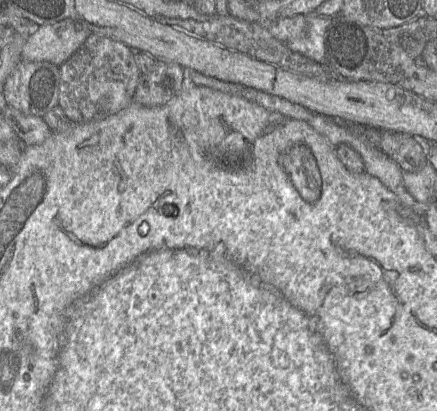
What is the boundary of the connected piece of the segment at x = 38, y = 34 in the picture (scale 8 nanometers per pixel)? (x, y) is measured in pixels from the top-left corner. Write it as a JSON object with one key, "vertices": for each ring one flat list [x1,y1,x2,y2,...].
{"vertices":[[71,19,35,26,22,47,22,60,60,66,82,46,90,33]]}

